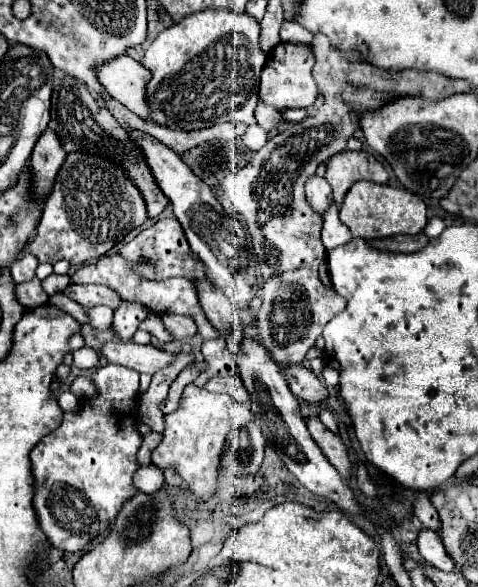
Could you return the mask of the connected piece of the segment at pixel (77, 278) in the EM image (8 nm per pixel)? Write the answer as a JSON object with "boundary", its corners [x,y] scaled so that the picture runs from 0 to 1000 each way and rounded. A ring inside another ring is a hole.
{"boundary":[[[220,434],[215,441],[207,441],[207,445],[199,445],[199,448],[174,451],[174,455],[153,468],[153,479],[165,482],[165,486],[190,486],[190,482],[224,486],[224,489],[232,489],[236,496],[245,496],[253,509],[299,516],[308,526],[320,526],[320,530],[328,530],[333,537],[345,537],[345,533],[400,537],[400,540],[408,543],[412,560],[416,560],[416,571],[421,571],[425,578],[454,578],[454,574],[458,574],[458,567],[454,567],[454,564],[446,560],[446,554],[433,547],[433,540],[429,540],[429,533],[425,533],[425,526],[421,526],[421,520],[416,520],[408,486],[404,486],[404,479],[395,479],[395,475],[362,472],[362,475],[345,475],[345,479],[308,479],[308,475],[287,472],[253,434],[228,434],[228,438]]]}

